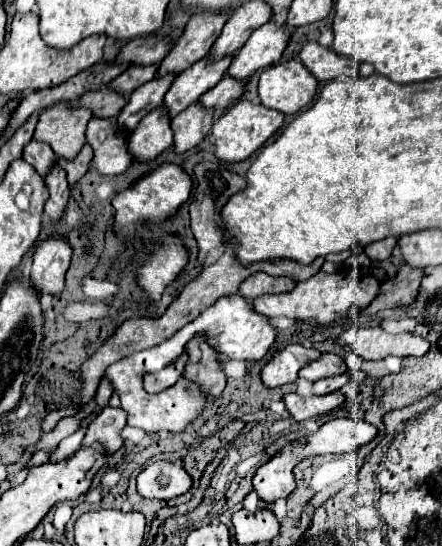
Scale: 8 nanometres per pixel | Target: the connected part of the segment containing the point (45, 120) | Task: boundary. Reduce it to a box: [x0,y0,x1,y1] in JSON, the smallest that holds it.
[35,103,93,159]

